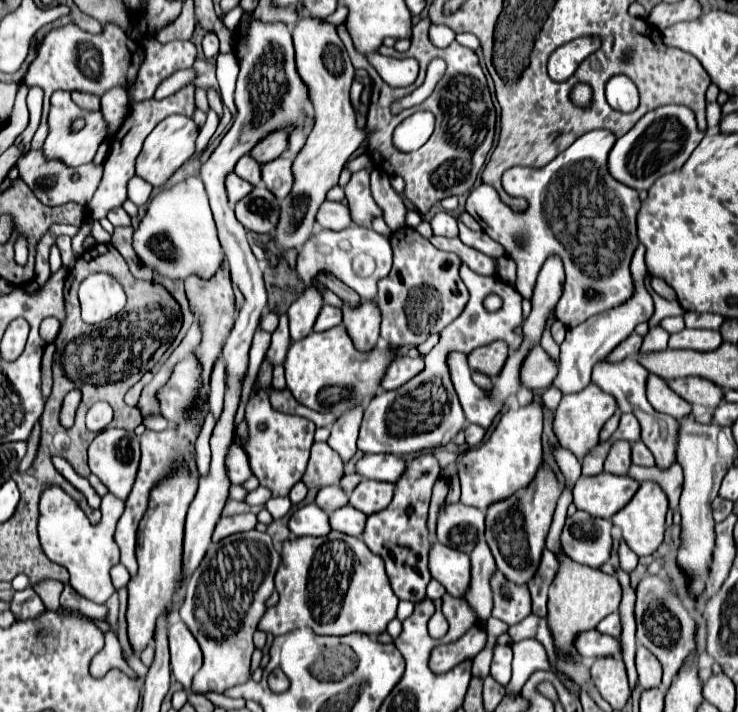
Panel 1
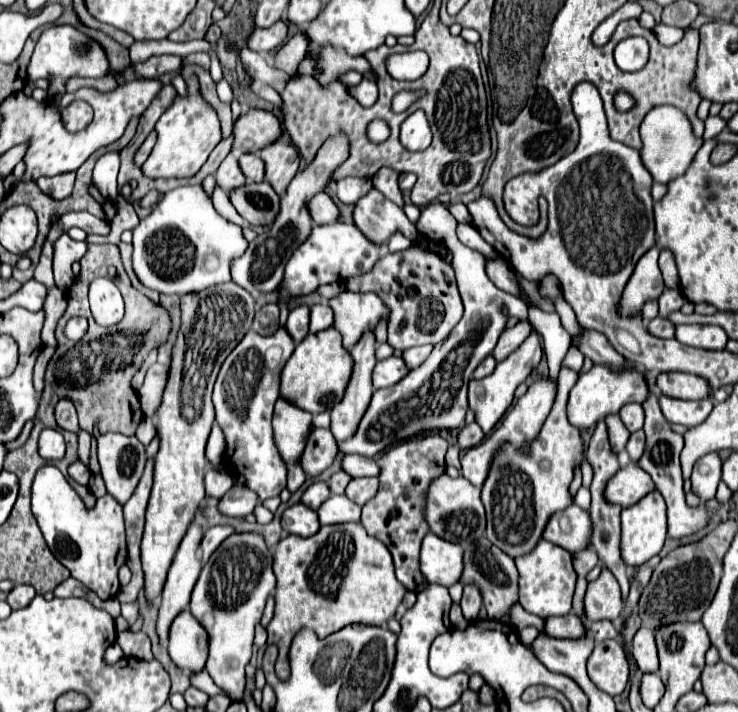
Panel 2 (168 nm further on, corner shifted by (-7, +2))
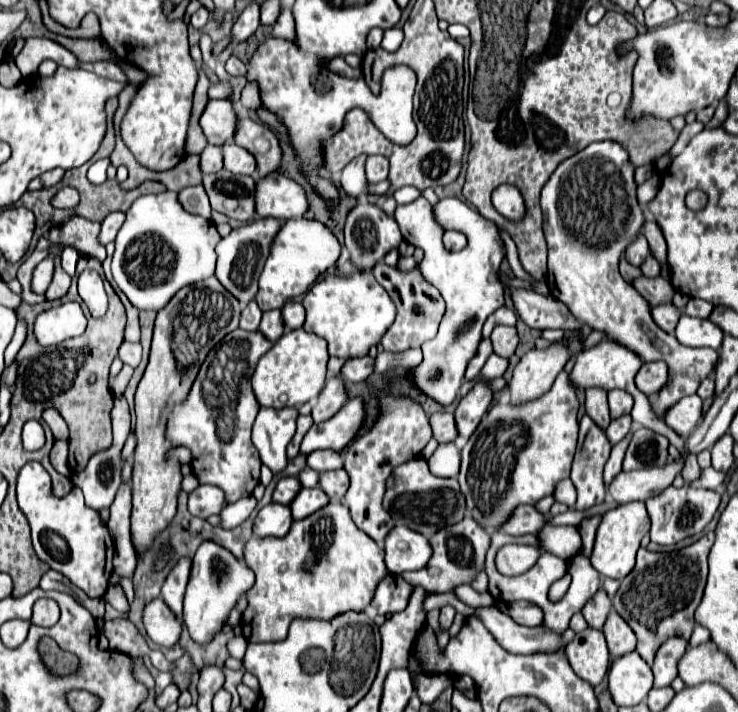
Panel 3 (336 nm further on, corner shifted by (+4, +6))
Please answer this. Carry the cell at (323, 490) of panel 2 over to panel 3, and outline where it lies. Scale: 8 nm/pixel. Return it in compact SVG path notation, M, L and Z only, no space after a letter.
M282 478L278 484L276 484L276 490L274 490L274 502L278 502L278 504L290 504L294 498L296 498L296 494L302 490L302 484L300 484L300 480L298 478Z

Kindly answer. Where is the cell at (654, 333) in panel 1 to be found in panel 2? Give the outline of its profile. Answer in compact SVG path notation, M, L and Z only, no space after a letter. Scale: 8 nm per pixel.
M665 288L659 296L659 316L667 318L669 312L679 310L683 306L683 302L685 302L685 298L679 288Z

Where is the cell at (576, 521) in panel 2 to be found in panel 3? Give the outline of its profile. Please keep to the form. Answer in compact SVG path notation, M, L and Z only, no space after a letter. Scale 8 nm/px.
M520 506L516 514L512 514L512 522L504 526L506 534L524 536L524 534L540 534L540 530L548 524L548 516L538 512L534 506Z

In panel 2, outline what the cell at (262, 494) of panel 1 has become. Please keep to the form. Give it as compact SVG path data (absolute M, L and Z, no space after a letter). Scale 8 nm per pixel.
M231 486L231 490L227 494L223 494L223 498L219 498L219 512L231 518L243 518L247 514L253 512L253 508L257 506L257 494L253 494L249 488L245 486Z

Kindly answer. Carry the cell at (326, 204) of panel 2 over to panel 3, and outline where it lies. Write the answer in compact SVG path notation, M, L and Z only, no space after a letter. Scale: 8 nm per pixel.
M272 172L268 178L256 180L256 210L260 216L302 218L308 212L308 198L300 184Z

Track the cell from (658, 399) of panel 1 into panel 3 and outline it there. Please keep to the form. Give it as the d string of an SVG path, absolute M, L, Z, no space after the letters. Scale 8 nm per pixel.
M698 394L684 396L676 406L670 406L664 412L664 422L676 430L680 436L686 436L690 430L694 430L702 416L702 398Z

